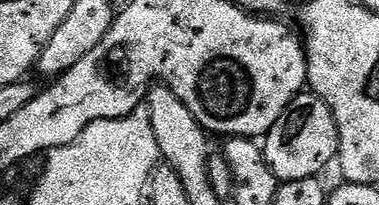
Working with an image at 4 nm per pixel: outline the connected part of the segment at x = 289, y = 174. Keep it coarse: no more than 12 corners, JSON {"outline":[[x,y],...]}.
{"outline":[[328,103],[300,105],[264,141],[282,183],[318,177],[338,155]]}

